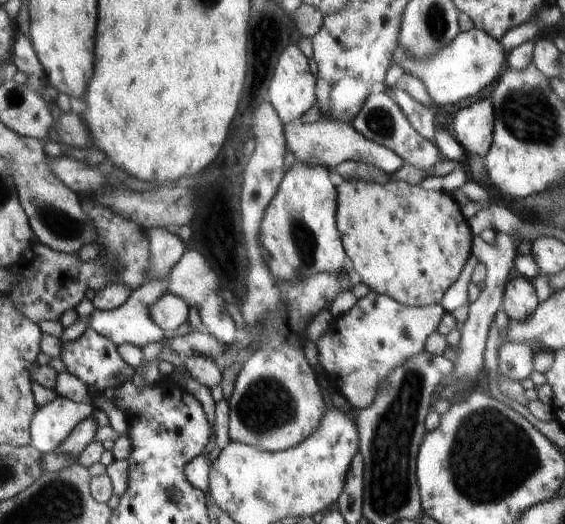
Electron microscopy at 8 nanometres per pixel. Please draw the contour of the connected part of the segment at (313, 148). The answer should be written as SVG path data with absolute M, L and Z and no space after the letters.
M320 118L316 123L287 123L283 127L285 144L288 152L292 152L295 162L306 165L322 166L334 171L340 163L354 160L357 162L375 165L388 175L398 171L405 161L391 149L378 145L360 135L351 124L336 120Z

